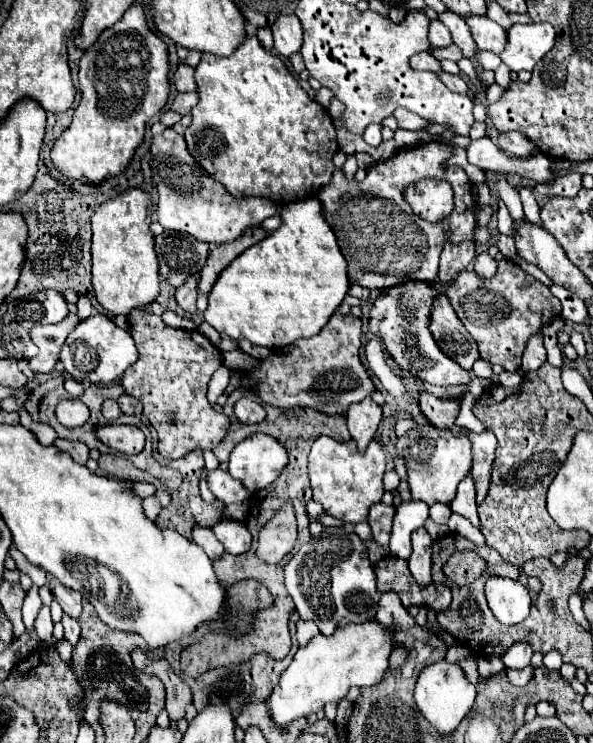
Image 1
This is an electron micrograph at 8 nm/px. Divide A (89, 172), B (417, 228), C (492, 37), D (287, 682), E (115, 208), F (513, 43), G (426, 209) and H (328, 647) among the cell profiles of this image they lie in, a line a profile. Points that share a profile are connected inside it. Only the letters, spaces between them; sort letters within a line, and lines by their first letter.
A
B
C
D H
E
F
G

